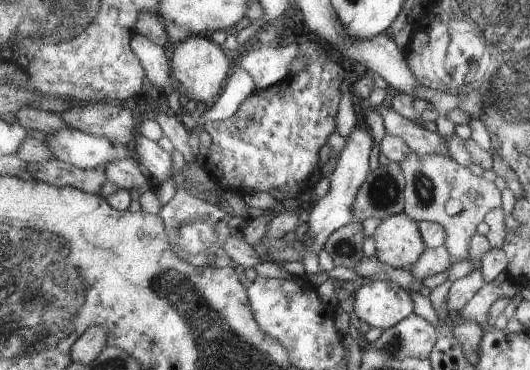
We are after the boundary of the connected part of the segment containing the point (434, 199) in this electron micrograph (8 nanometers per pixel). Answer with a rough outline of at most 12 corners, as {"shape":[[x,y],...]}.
{"shape":[[412,152],[404,213],[446,229],[454,263],[504,205],[494,180]]}

